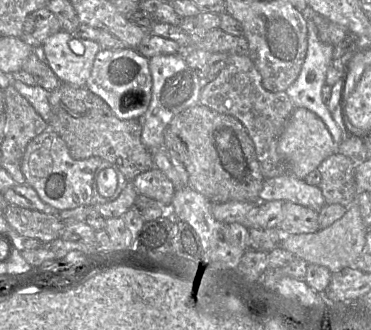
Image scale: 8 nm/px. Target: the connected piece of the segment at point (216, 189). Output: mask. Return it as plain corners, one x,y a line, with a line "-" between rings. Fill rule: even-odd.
199,103
195,106
185,109
172,119
172,121
170,122
164,133
164,146
167,147
171,153
175,153
178,159
185,166
189,176
189,186
192,187
197,192
204,195
212,203
224,203
227,201
263,202
258,201
258,196
259,192
262,189
265,177
262,174
260,164
256,157
255,146
245,126
235,117
218,113

